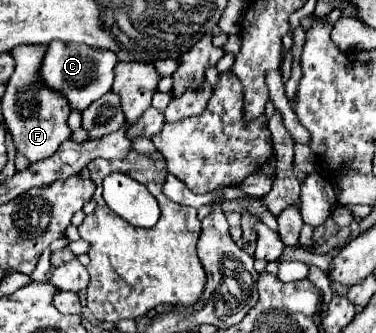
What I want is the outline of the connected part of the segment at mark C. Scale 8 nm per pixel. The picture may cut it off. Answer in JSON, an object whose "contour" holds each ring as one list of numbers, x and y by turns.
{"contour":[[60,40,50,42,48,52,44,56,40,76,42,80,56,92,64,94,70,102,70,108,86,110,94,100,102,98,112,88,116,54,112,50,98,50,82,44,64,44]]}

